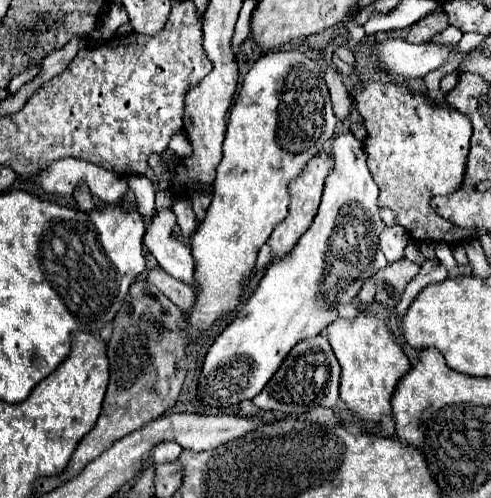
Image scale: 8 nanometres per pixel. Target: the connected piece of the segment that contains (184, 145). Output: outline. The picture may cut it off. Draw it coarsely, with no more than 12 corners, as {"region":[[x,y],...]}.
{"region":[[180,132],[172,136],[170,148],[180,158],[192,154],[190,142],[186,142]]}

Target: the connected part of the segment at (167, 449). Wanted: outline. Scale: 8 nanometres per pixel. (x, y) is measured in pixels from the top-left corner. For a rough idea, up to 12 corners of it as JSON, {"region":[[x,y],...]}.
{"region":[[162,442],[154,448],[154,462],[178,460],[180,444]]}

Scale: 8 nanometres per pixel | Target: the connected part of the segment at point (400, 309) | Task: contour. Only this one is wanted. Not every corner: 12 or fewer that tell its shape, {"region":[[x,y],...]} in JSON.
{"region":[[426,260],[418,276],[408,282],[396,314],[404,316],[412,300],[448,272],[440,262]]}

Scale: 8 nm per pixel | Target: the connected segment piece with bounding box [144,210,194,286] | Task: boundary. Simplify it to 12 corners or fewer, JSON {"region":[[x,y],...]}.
{"region":[[172,210],[156,212],[144,248],[170,276],[194,286],[190,248],[172,236]]}

